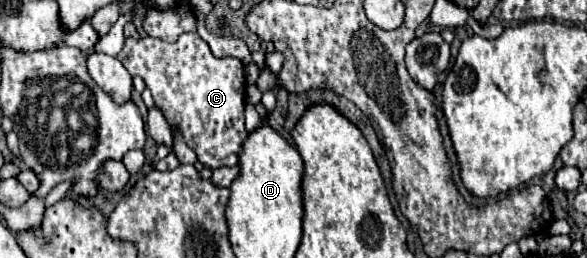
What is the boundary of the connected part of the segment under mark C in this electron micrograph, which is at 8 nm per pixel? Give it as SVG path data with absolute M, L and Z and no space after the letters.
M196 32L182 34L176 42L128 36L118 60L130 74L142 76L170 130L184 138L204 166L216 170L238 164L238 146L248 134L244 128L246 76L242 60L216 58Z

